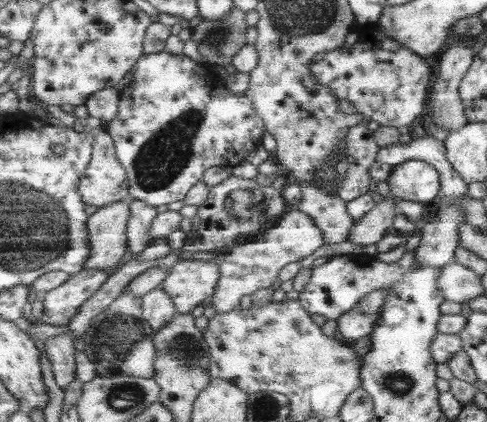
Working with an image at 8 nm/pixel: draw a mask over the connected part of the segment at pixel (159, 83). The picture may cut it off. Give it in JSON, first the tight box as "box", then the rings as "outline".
{"box":[108,50,267,208],"outline":[[[165,50],[158,53],[154,52],[153,54],[144,54],[138,60],[133,79],[120,92],[118,115],[108,122],[108,132],[114,137],[118,159],[122,161],[122,165],[126,168],[133,198],[142,200],[156,208],[157,206],[171,204],[171,202],[183,201],[191,188],[203,180],[205,170],[209,170],[211,166],[235,167],[245,165],[251,152],[261,146],[261,138],[263,138],[263,134],[267,131],[266,125],[263,117],[259,116],[259,113],[256,111],[251,97],[248,97],[246,94],[236,95],[230,89],[227,89],[223,84],[223,80],[215,74],[211,65],[197,63],[195,60],[191,60],[189,56],[185,56],[185,54],[171,54]]]}

